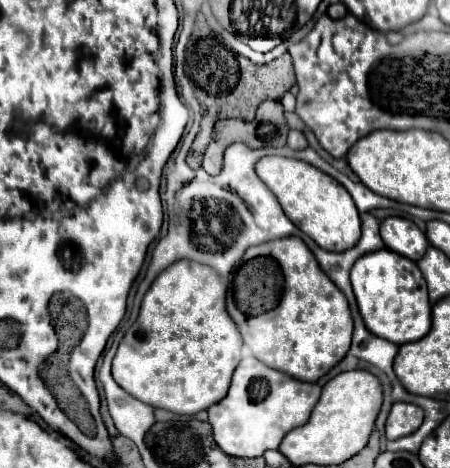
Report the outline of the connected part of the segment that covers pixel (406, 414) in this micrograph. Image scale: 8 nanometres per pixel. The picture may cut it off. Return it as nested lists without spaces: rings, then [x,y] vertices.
[[[394,403],[386,421],[386,437],[398,439],[402,435],[414,433],[424,419],[422,407],[414,403]]]

